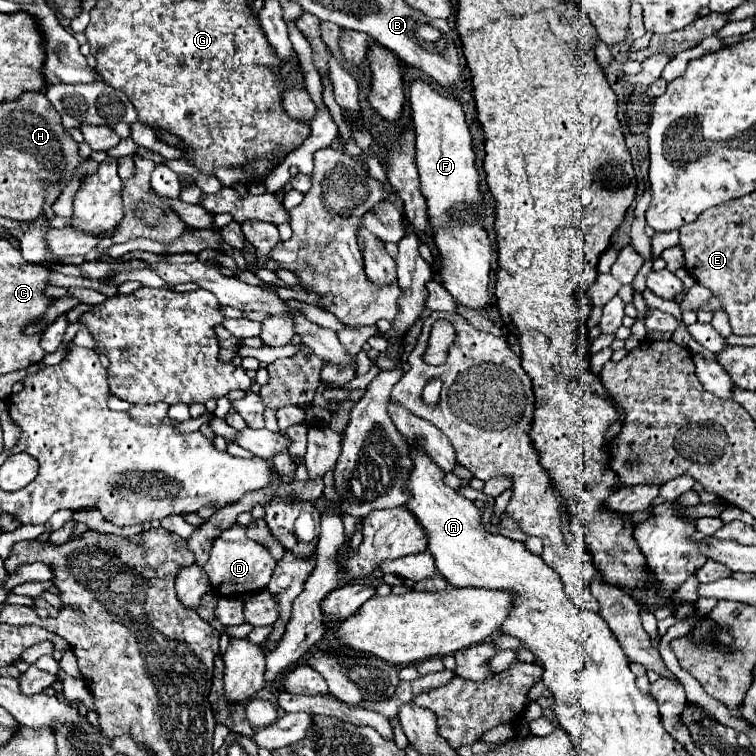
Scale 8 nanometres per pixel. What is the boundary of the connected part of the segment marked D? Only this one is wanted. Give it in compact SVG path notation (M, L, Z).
M233 525L229 529L221 531L221 535L213 541L213 545L209 549L209 561L203 569L209 575L209 581L215 589L215 593L239 595L239 593L253 593L253 591L265 589L275 565L277 565L277 561L269 555L269 551L245 535L243 525Z

